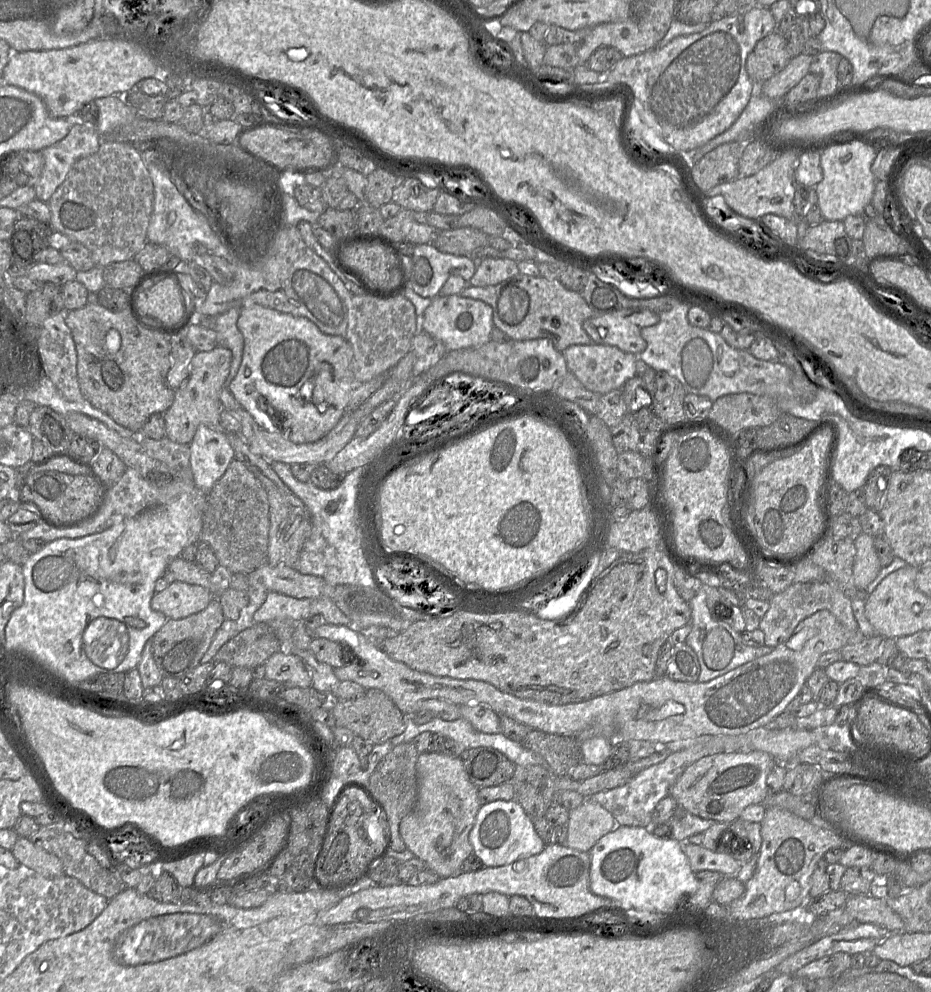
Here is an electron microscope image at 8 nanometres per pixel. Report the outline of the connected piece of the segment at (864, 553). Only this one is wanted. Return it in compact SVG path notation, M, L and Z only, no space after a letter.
M862 532L854 540L856 556L853 564L853 576L857 591L865 591L882 568L873 539L873 536Z

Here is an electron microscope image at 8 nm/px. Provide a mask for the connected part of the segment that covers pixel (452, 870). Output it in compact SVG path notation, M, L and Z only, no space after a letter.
M419 753L416 773L416 802L402 819L399 832L407 850L423 860L439 878L447 878L457 874L461 863L473 853L469 833L481 806L479 789L469 780L459 757L443 753Z

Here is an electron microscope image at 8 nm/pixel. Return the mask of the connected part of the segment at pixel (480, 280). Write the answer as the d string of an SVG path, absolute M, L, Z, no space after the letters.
M486 258L479 262L469 285L475 287L496 285L518 274L517 262L507 258Z

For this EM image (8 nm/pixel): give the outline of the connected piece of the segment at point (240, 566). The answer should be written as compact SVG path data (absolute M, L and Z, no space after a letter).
M234 459L206 494L200 540L209 545L219 565L231 573L249 574L268 563L269 503L260 480Z

